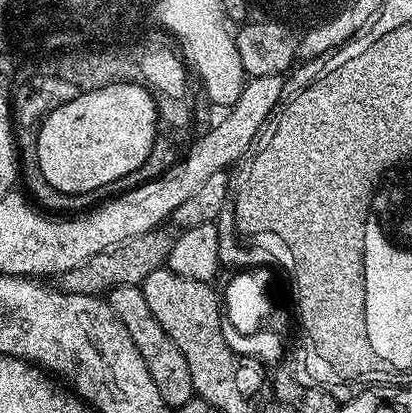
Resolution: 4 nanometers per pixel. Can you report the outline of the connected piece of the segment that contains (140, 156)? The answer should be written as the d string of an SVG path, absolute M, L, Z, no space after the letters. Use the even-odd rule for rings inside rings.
M114 83L104 85L100 89L83 91L72 101L59 103L58 106L53 107L43 119L42 125L38 129L38 140L36 141L36 157L40 161L40 173L44 173L44 181L48 181L48 185L52 185L52 189L65 195L86 195L90 191L99 191L104 185L108 185L112 181L120 181L120 177L128 177L128 173L132 173L144 165L148 153L155 150L159 130L158 102L155 101L153 93L148 88L142 87L138 83Z

